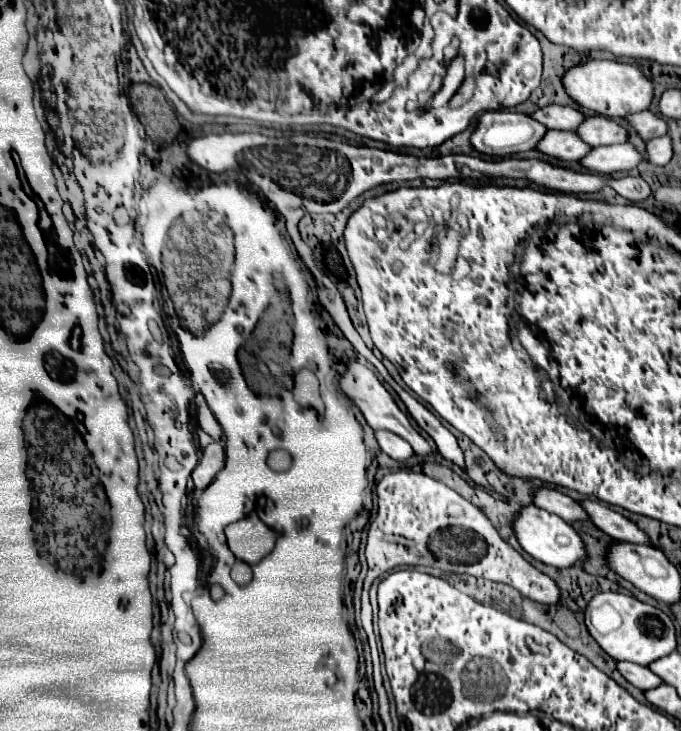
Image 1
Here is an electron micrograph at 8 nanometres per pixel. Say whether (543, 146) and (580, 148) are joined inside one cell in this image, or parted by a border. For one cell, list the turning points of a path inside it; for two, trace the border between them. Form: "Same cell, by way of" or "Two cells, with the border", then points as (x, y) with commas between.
Same cell, by way of (574, 154)

